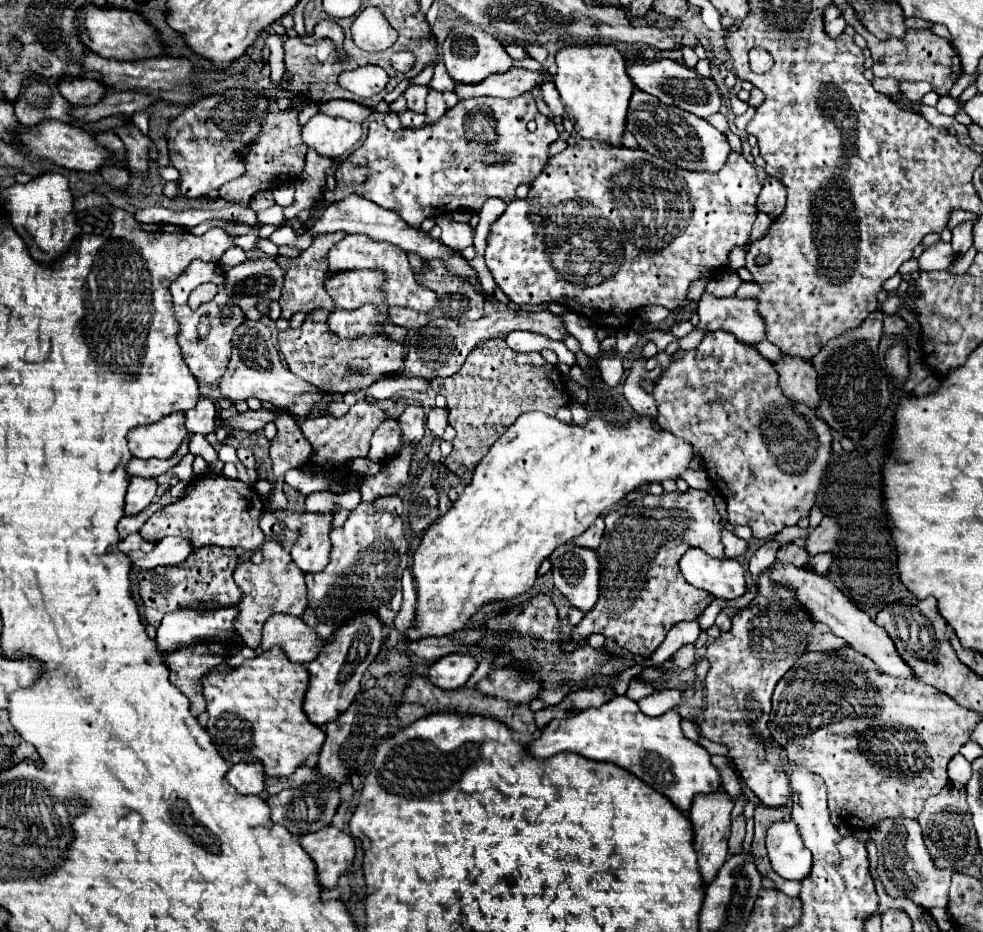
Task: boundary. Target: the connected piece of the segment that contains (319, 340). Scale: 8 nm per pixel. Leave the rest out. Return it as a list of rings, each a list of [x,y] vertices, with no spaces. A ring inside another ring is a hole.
[[[313,312],[307,314],[307,320],[301,328],[287,328],[279,332],[279,350],[285,356],[289,370],[307,380],[313,386],[323,388],[325,392],[349,392],[367,388],[375,380],[385,374],[399,372],[405,360],[405,346],[399,342],[391,342],[389,338],[361,338],[345,342],[331,334],[321,320],[313,320]]]

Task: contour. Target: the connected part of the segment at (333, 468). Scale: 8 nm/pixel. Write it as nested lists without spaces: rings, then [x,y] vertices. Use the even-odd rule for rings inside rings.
[[[361,400],[361,402],[353,404],[343,418],[319,416],[319,418],[307,418],[307,420],[299,422],[303,436],[311,442],[311,448],[313,448],[307,468],[313,472],[327,472],[327,474],[333,472],[333,476],[345,480],[345,484],[361,482],[363,478],[359,474],[351,472],[347,464],[355,458],[367,458],[371,436],[383,420],[387,420],[387,416],[385,416],[385,410],[381,410],[377,402]]]

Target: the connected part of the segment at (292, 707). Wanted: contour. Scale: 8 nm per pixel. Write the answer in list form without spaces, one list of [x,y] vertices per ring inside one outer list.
[[[271,648],[233,672],[213,670],[201,682],[207,696],[207,732],[227,762],[261,762],[267,776],[291,776],[311,754],[319,754],[327,736],[303,712],[307,668],[291,662],[281,650]]]

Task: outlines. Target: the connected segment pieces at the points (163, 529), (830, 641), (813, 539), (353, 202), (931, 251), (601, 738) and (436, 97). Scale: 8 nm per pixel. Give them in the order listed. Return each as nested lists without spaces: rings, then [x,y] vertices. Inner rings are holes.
[[[205,474],[205,476],[195,478],[177,502],[167,504],[161,510],[157,510],[143,524],[139,534],[147,542],[155,542],[165,536],[181,536],[181,538],[191,540],[195,550],[215,544],[215,546],[229,546],[229,548],[241,546],[243,550],[253,552],[265,540],[265,534],[259,528],[263,508],[265,504],[261,496],[249,484],[241,480],[231,480],[227,476]]]
[[[817,624],[815,630],[811,630],[809,634],[809,650],[819,650],[819,652],[835,652],[847,646],[847,642],[843,642],[843,638],[835,636],[833,632],[827,630],[825,624]]]
[[[825,516],[821,520],[821,524],[813,530],[813,534],[807,540],[807,550],[811,550],[811,554],[819,554],[819,552],[829,552],[837,546],[837,538],[841,534],[841,526],[839,520],[833,516]]]
[[[351,194],[343,200],[337,200],[337,202],[331,202],[327,206],[321,208],[321,212],[317,212],[317,208],[311,208],[309,210],[309,218],[303,222],[299,216],[291,218],[289,220],[291,228],[297,232],[297,230],[303,230],[305,226],[305,234],[325,234],[325,232],[347,232],[347,234],[365,234],[373,240],[385,240],[385,242],[391,242],[399,248],[403,248],[405,252],[415,252],[417,256],[421,256],[423,260],[441,260],[443,266],[457,278],[461,280],[467,280],[483,298],[487,298],[487,294],[483,292],[483,286],[481,286],[481,280],[475,272],[475,268],[469,264],[467,258],[463,258],[459,252],[451,250],[449,246],[445,246],[441,240],[435,240],[431,238],[427,232],[423,230],[415,230],[413,226],[409,226],[407,222],[403,222],[403,218],[399,218],[399,214],[391,212],[391,210],[385,210],[381,206],[377,206],[375,202],[367,202],[367,198],[359,196],[359,194]]]
[[[937,242],[937,244],[923,250],[923,254],[919,256],[919,268],[925,272],[947,270],[951,266],[953,258],[955,258],[955,254],[953,254],[951,246],[945,242]]]
[[[617,696],[599,708],[587,708],[563,720],[551,720],[541,730],[541,736],[527,746],[531,758],[549,758],[559,752],[575,752],[589,760],[613,762],[665,794],[683,812],[691,808],[695,794],[711,794],[721,786],[719,772],[711,764],[709,752],[683,736],[681,714],[677,710],[667,710],[651,718],[627,696]]]
[[[429,90],[429,96],[427,96],[427,122],[429,124],[435,124],[439,122],[439,118],[447,112],[447,106],[445,106],[445,100],[441,96],[441,92],[435,92],[435,90]]]

